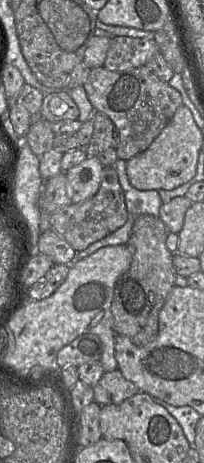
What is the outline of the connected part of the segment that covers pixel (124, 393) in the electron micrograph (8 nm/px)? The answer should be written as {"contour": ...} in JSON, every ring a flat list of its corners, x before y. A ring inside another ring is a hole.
{"contour":[[118,368,104,372,92,389,93,400,99,405,119,404,139,392,137,386,126,380]]}

